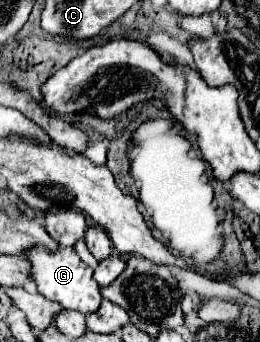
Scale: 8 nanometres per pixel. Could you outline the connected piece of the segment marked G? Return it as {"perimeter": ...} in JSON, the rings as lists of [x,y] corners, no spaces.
{"perimeter":[[[32,248],[26,258],[32,264],[32,280],[36,282],[42,296],[62,304],[66,310],[76,310],[82,314],[92,314],[100,308],[100,286],[94,284],[92,270],[78,258],[74,248],[62,248],[58,252],[50,252],[46,248]]]}

